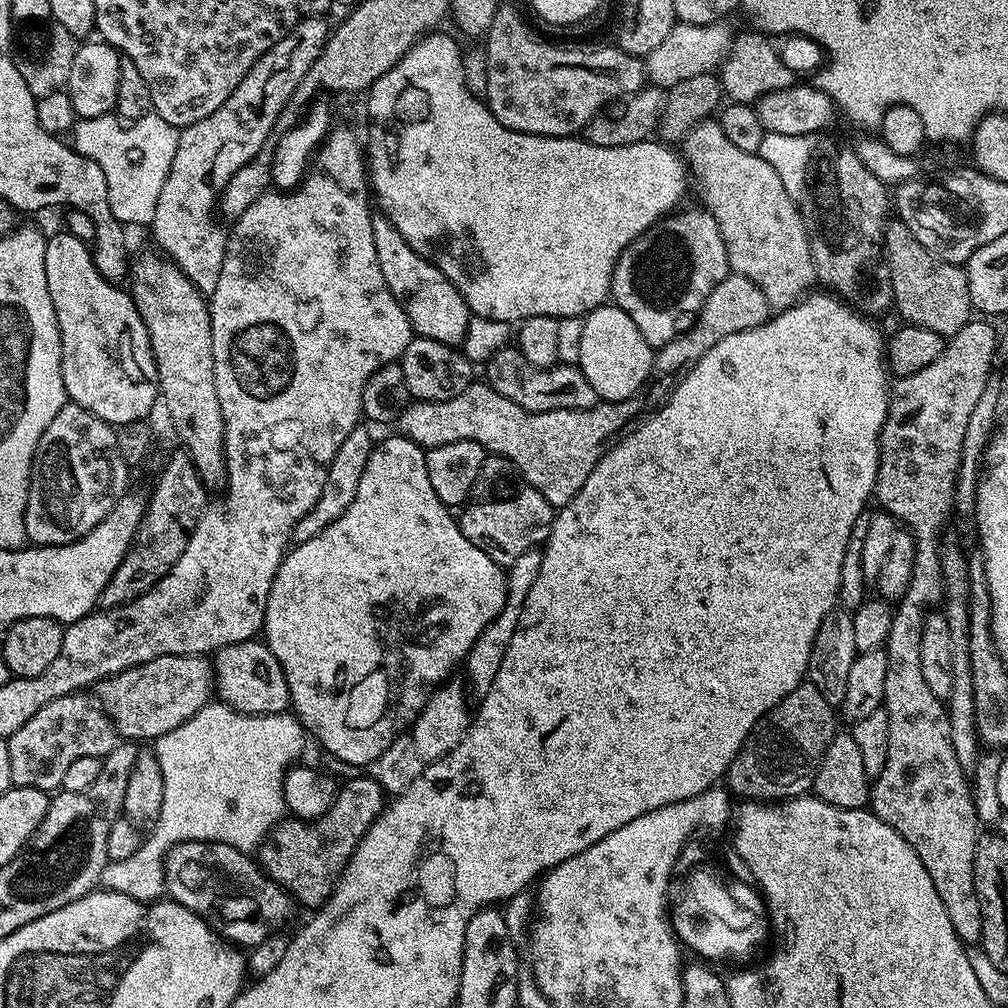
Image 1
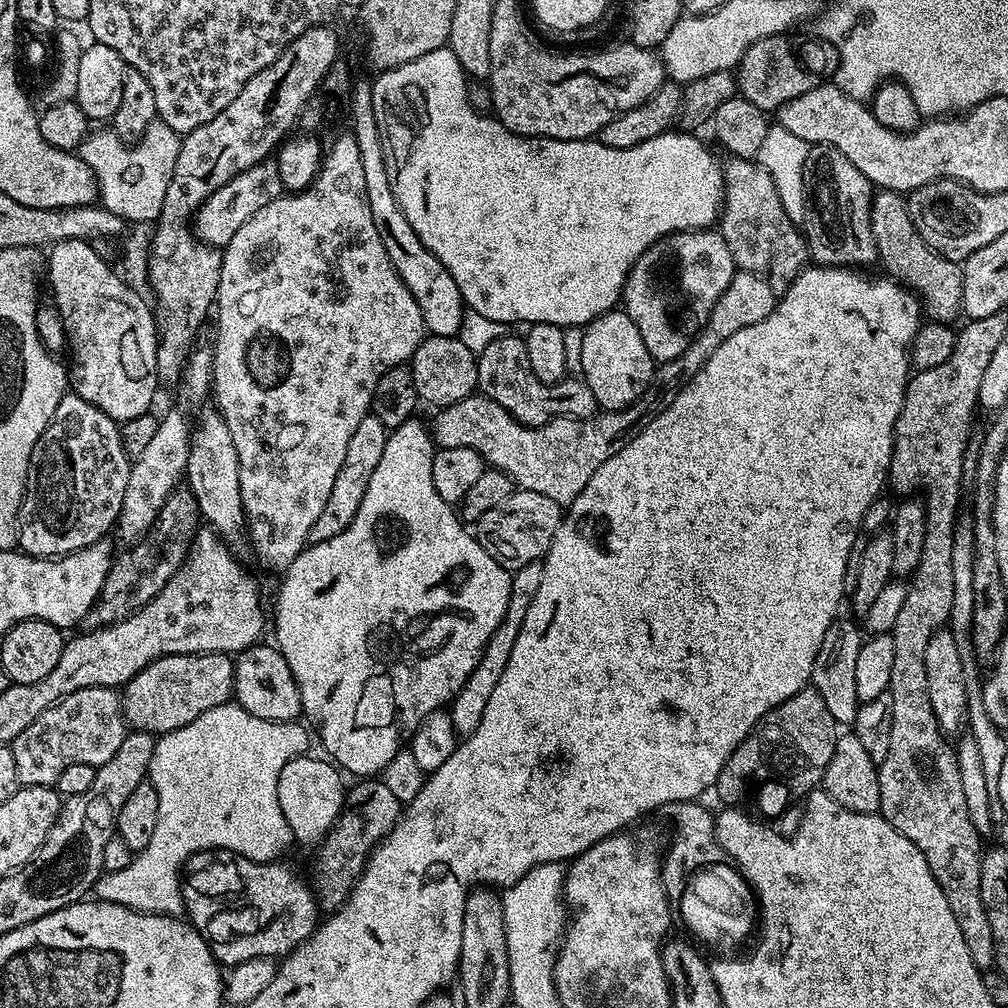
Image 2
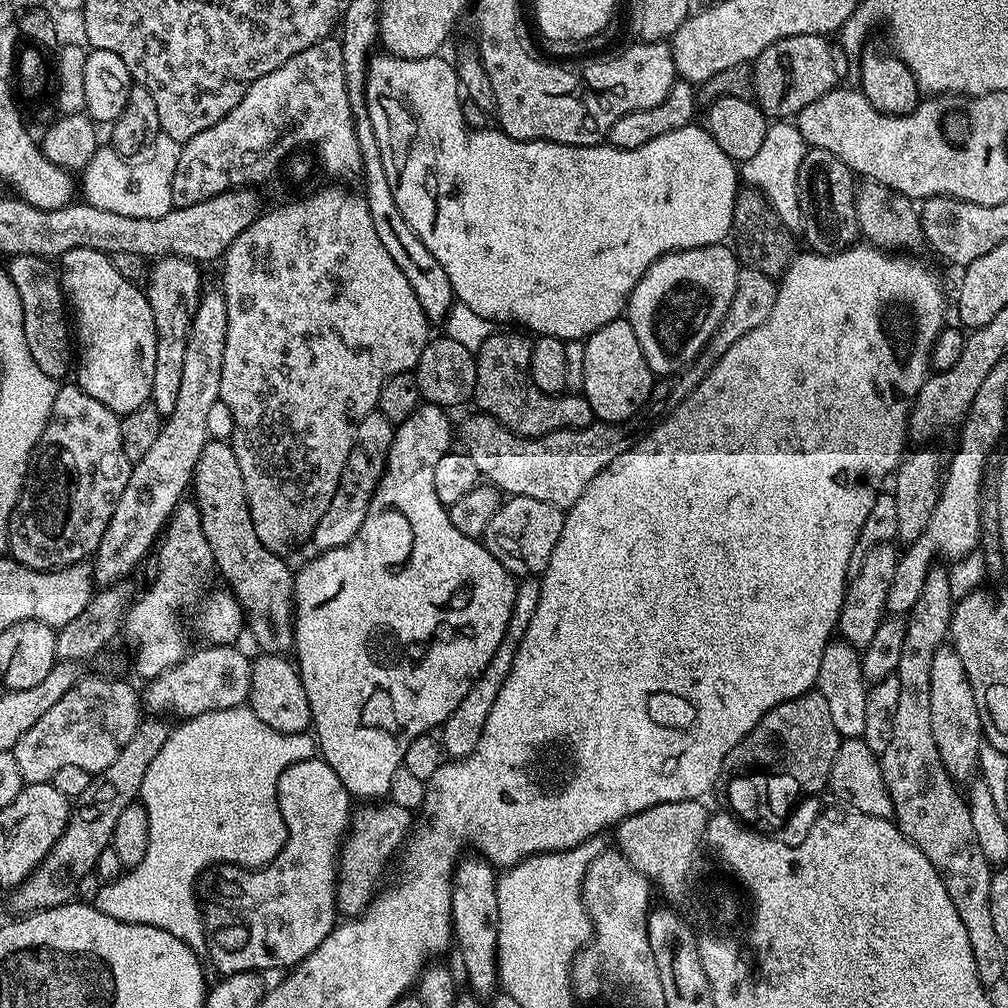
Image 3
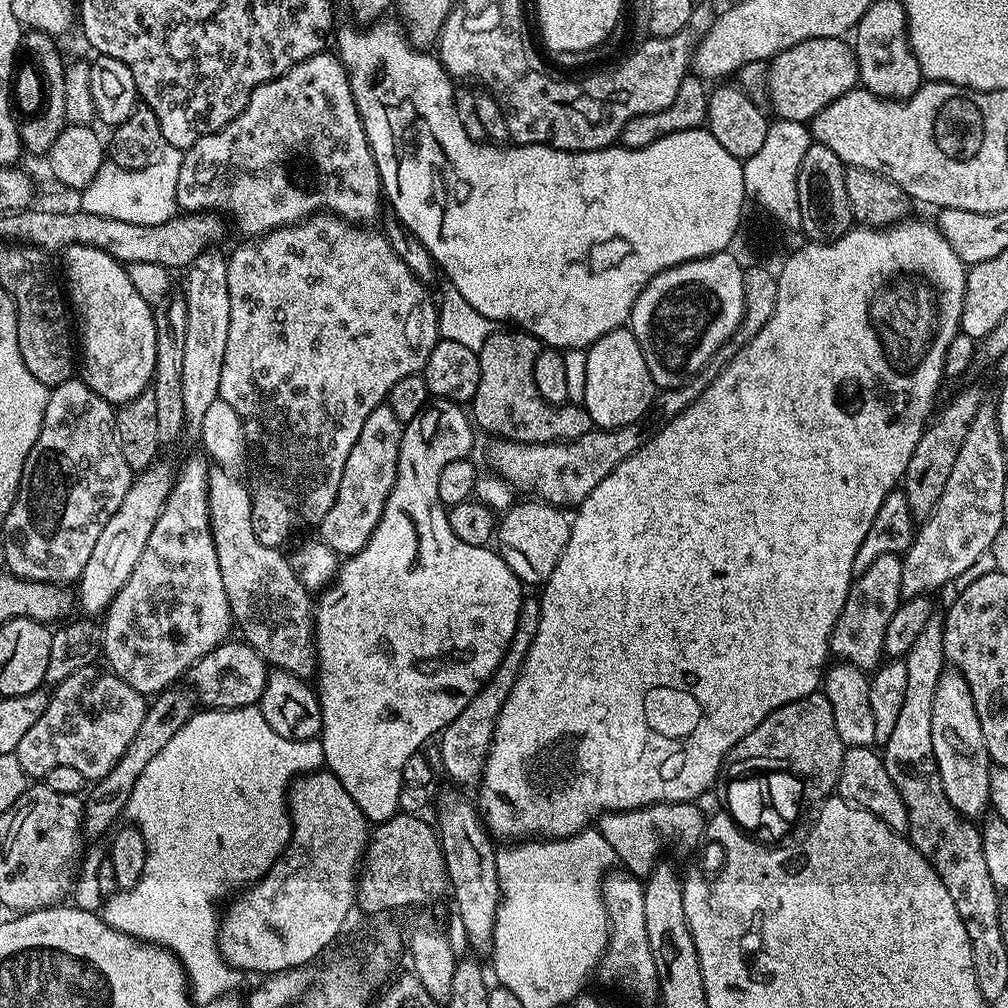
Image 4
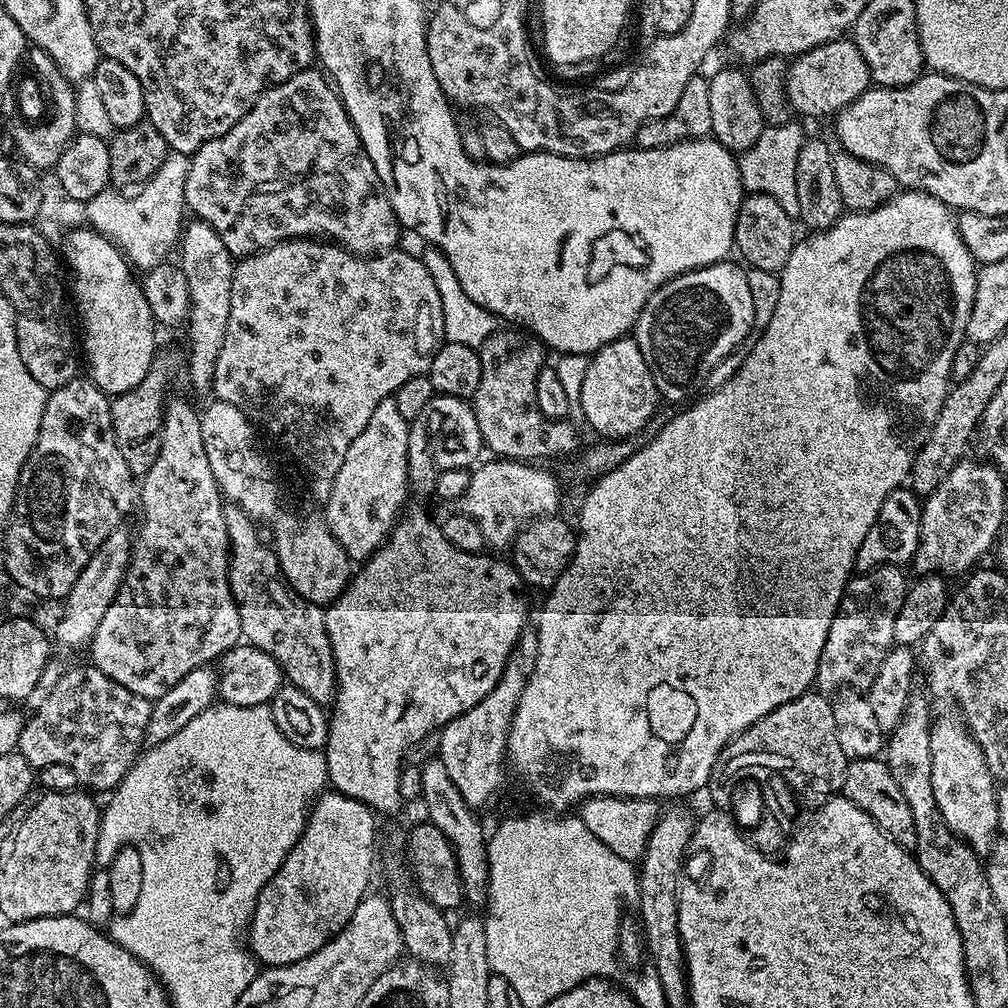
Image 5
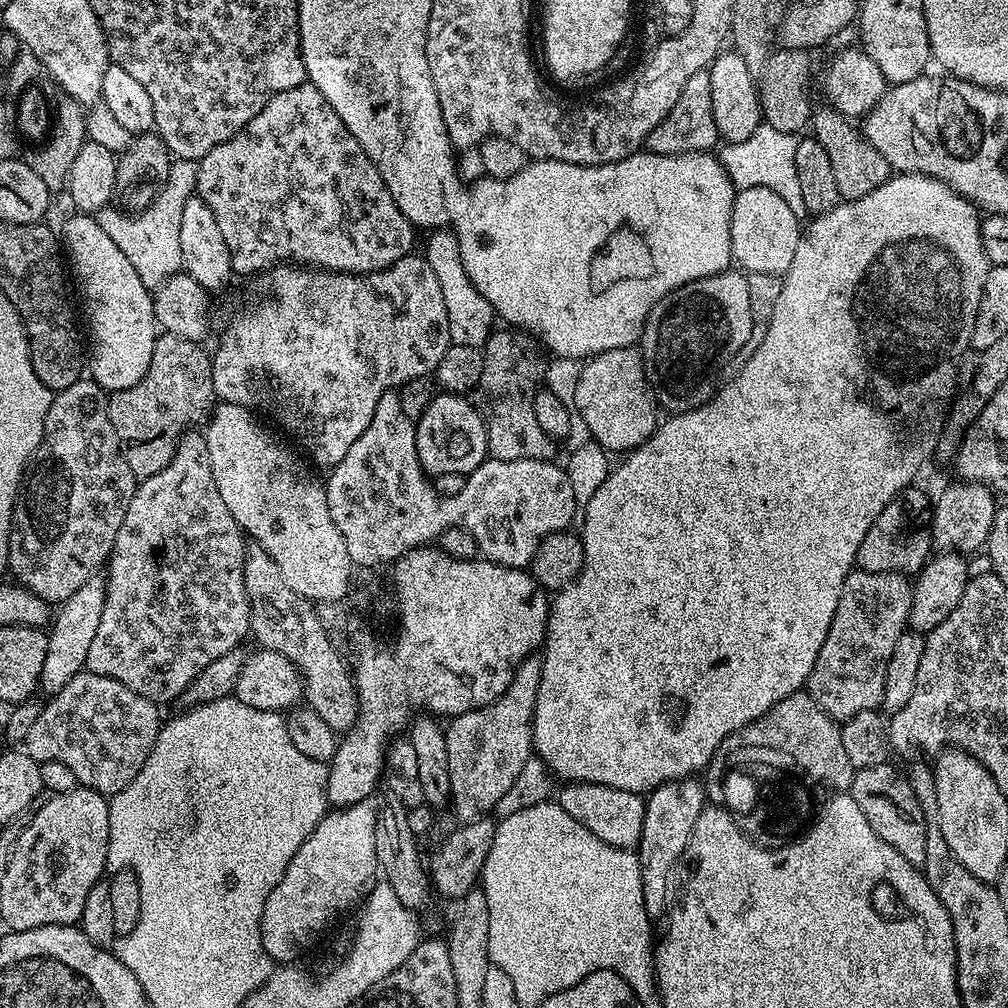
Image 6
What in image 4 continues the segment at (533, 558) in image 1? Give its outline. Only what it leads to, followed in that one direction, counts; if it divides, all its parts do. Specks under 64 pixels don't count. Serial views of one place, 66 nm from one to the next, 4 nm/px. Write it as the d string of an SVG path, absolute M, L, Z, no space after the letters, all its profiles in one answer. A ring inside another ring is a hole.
M536 598L525 599L524 604L520 607L518 614L518 626L514 630L514 638L510 638L508 648L504 651L502 662L498 662L498 670L470 698L466 710L454 718L454 722L447 724L438 737L440 743L440 760L444 763L444 768L448 771L449 781L457 785L464 784L475 785L484 773L484 763L488 757L488 747L492 744L494 738L494 726L498 722L498 714L510 698L510 690L514 690L514 682L518 682L518 674L524 665L526 654L534 642L534 634L538 634L538 622L540 621L540 602Z

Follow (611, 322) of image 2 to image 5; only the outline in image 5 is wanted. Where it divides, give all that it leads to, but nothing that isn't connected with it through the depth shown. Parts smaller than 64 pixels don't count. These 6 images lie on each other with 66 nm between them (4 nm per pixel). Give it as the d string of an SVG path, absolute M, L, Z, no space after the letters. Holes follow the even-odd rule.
M631 335L619 336L614 342L602 346L591 353L586 370L586 379L582 382L582 398L578 412L584 415L584 420L597 432L597 437L604 440L626 440L636 436L650 422L650 418L658 411L662 397L654 386L654 378L650 374L650 366L646 366L646 358L642 358L642 350L638 350L638 342Z

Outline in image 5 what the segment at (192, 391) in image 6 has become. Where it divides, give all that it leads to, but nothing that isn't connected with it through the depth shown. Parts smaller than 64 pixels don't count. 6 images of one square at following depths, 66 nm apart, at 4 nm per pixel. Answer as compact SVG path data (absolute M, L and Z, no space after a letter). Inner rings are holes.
M157 354L152 359L152 365L146 378L142 378L142 382L134 386L134 390L126 390L111 397L114 438L118 442L118 450L122 450L122 458L126 458L126 466L132 471L133 477L143 478L158 458L164 405L169 395L167 394L168 383L171 382L172 375L175 374L179 364L181 367L181 357L179 360L176 356Z

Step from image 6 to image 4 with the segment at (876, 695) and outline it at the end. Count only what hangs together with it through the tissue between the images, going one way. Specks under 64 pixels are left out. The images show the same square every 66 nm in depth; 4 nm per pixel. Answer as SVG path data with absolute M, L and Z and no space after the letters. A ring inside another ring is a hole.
M882 554L882 558L870 562L864 573L853 579L842 614L838 614L838 622L832 631L830 652L837 661L865 670L875 669L881 663L886 626L890 626L890 618L894 618L894 610L898 610L902 599L902 564L899 555Z

